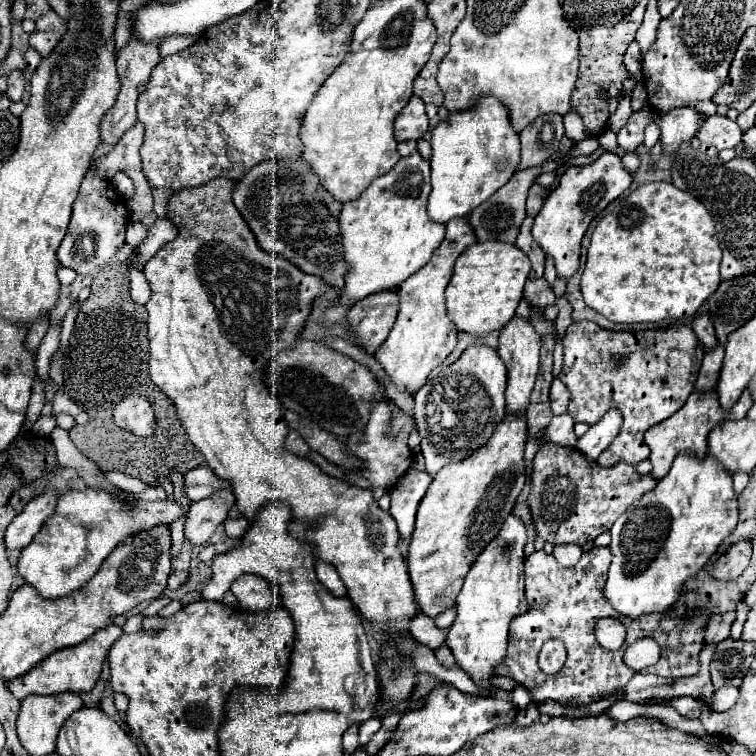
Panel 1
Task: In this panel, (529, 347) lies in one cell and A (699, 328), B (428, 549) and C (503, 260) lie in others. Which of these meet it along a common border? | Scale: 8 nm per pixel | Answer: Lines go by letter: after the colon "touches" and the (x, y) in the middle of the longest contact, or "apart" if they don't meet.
A: apart
B: touches (514, 416)
C: touches (507, 323)

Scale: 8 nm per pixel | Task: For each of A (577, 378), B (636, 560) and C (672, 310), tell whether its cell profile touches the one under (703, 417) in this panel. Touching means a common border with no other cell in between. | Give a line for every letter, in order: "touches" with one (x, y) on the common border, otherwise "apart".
A: touches (658, 423)
B: touches (676, 456)
C: apart

